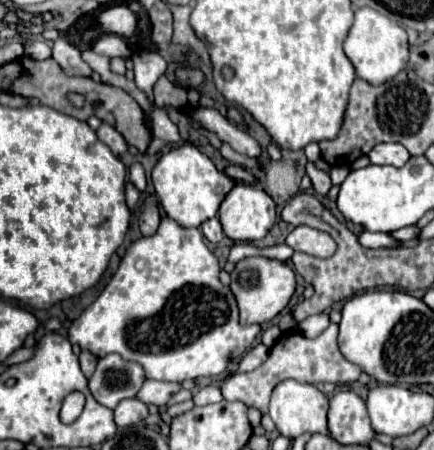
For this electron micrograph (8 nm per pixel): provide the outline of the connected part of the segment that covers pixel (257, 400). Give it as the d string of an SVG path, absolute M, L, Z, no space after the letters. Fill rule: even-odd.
M330 324L318 338L310 340L306 336L298 334L286 334L282 336L270 350L268 360L258 366L252 372L242 372L242 374L234 374L230 376L224 384L222 384L222 394L226 400L240 400L246 406L252 406L256 410L260 410L262 414L268 414L268 402L270 402L270 392L272 388L286 380L286 378L294 378L298 382L310 382L310 384L318 384L318 382L334 382L334 384L352 384L360 378L362 370L352 364L350 360L346 360L342 356L342 352L338 350L338 324Z

